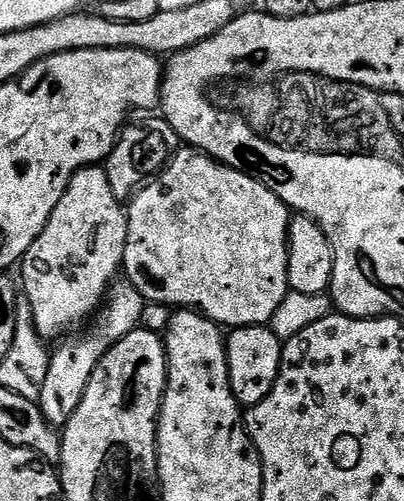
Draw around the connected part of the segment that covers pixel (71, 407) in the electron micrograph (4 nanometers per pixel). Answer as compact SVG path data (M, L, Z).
M125 278L119 279L111 287L108 299L97 317L98 325L83 336L71 335L63 339L59 343L63 344L58 349L53 349L48 378L44 378L44 390L40 390L40 398L37 400L48 423L59 430L65 428L72 414L76 414L80 398L84 398L84 390L88 386L88 378L92 378L92 370L96 370L100 358L104 358L104 354L113 344L120 342L120 338L124 338L143 323L142 311L145 308L148 308L148 301L136 290L136 286L132 286Z

